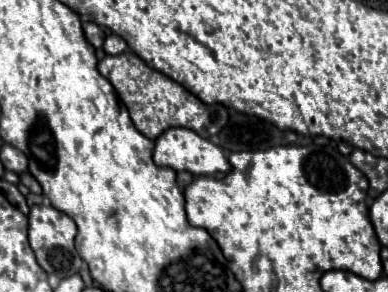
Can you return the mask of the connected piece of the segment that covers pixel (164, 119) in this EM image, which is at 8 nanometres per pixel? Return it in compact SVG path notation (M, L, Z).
M125 50L117 56L105 56L97 68L113 84L119 98L125 102L135 128L151 140L155 140L167 128L173 126L183 126L195 130L203 138L213 138L229 122L229 112L223 104L211 104L211 106L203 104L195 94L185 90L181 84L161 74L159 70L147 66L133 50Z

